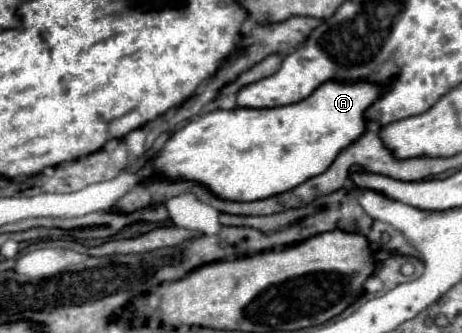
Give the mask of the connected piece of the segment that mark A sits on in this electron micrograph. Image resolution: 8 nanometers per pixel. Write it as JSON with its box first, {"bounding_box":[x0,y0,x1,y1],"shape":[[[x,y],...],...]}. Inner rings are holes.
{"bounding_box":[154,81,384,201],"shape":[[[326,81],[322,83],[310,97],[274,109],[218,109],[212,113],[204,113],[198,119],[192,119],[178,131],[174,131],[164,147],[154,155],[156,173],[168,179],[188,179],[198,181],[208,187],[220,199],[230,201],[258,201],[288,189],[298,187],[300,183],[324,173],[330,167],[330,161],[338,157],[342,149],[358,141],[366,131],[366,109],[378,101],[384,93],[384,87],[372,81],[356,81],[356,83],[338,83]]]}

